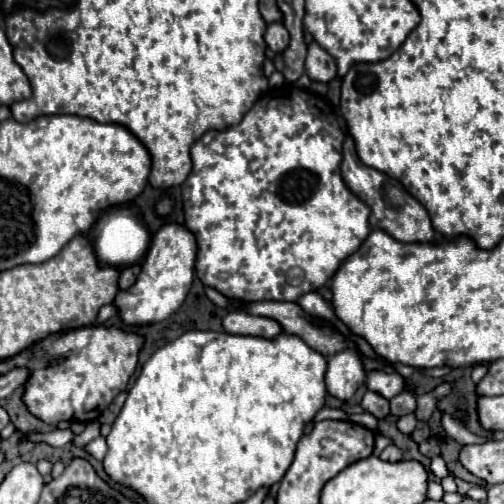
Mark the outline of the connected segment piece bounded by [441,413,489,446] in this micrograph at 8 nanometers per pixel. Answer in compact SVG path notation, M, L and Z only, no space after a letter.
M441 413L441 423L447 435L455 439L462 446L483 444L489 441L488 437L481 437L471 433L446 413Z

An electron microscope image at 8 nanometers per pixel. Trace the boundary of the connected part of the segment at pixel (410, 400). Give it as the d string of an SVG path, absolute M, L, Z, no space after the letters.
M403 391L403 393L399 393L399 395L395 395L395 397L391 399L391 413L393 413L395 417L403 417L403 415L407 415L407 413L413 413L415 407L417 407L415 395L409 393L409 391Z

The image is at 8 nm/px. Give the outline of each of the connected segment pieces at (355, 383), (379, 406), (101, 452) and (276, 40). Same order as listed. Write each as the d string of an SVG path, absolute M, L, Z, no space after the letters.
M345 349L327 359L327 391L341 401L349 401L353 397L357 387L365 381L365 375L367 373L363 369L359 353L353 349Z
M375 391L365 393L365 397L361 401L361 407L363 407L363 411L371 413L377 419L385 419L389 415L389 401Z
M103 437L93 439L89 445L85 445L85 451L87 451L91 457L95 457L95 459L103 459L103 457L105 457L105 451L107 451L105 439L103 439Z
M271 23L267 25L267 33L265 33L265 41L269 45L271 51L283 51L289 45L289 33L283 27L283 23Z

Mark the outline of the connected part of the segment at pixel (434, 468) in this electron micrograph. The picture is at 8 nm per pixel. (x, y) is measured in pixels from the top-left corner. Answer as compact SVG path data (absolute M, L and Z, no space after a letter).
M437 456L431 459L429 470L436 477L439 477L439 479L442 479L448 475L448 469L446 467L446 463L441 456Z

